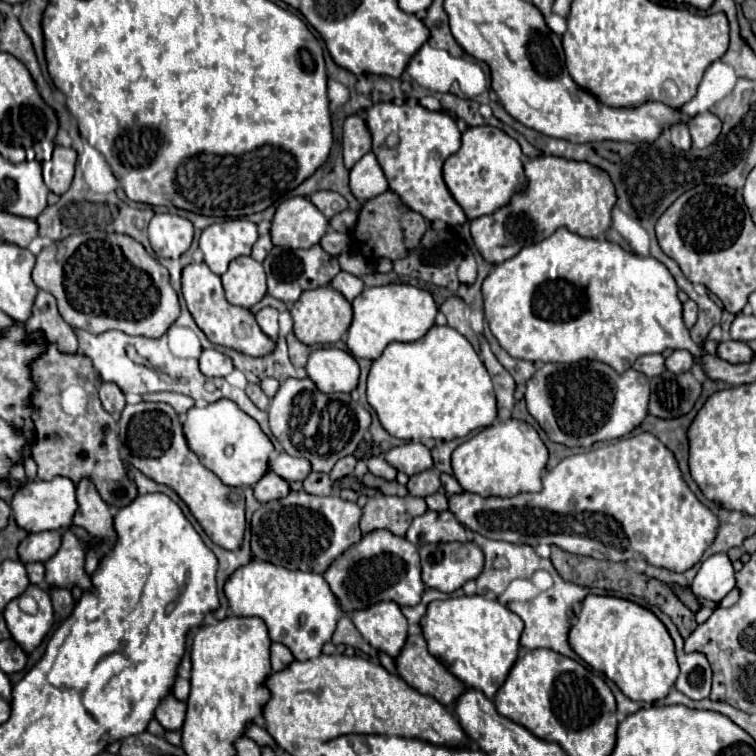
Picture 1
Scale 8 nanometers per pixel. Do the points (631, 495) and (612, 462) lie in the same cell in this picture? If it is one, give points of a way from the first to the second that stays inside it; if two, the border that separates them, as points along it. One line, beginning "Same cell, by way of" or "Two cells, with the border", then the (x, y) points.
Same cell, by way of (614, 503)

